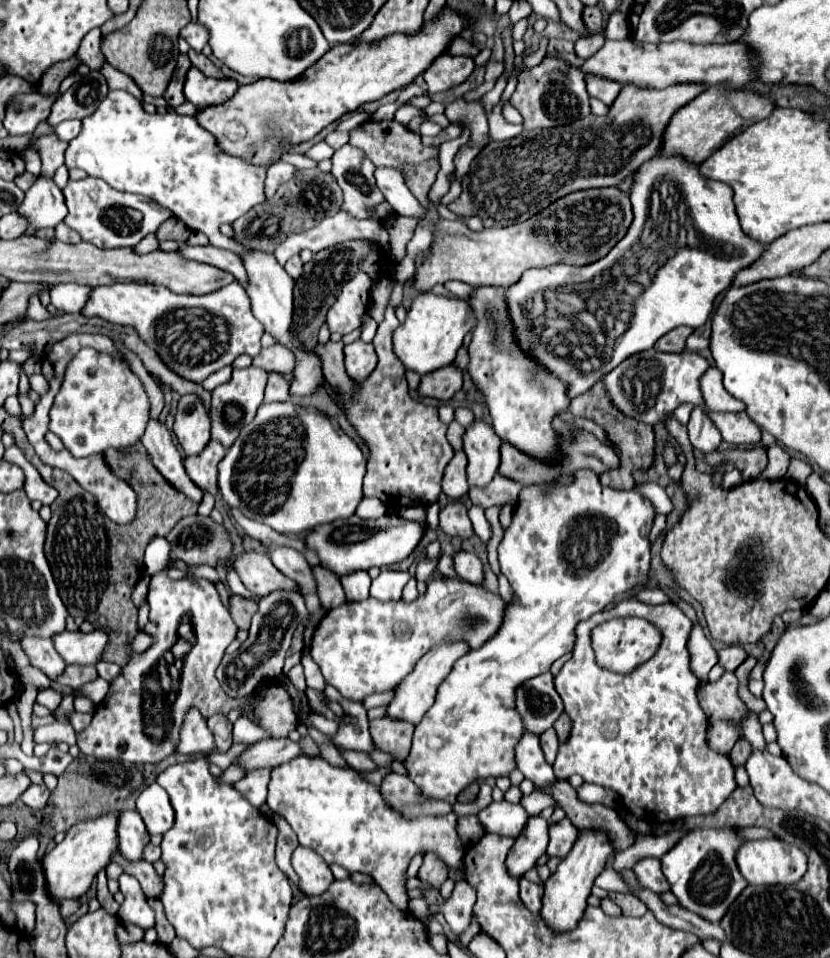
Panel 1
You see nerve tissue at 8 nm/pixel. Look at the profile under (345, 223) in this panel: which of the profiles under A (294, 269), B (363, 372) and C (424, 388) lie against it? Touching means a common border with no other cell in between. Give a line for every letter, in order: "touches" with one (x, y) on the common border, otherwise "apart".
A: touches (289, 259)
B: apart
C: apart

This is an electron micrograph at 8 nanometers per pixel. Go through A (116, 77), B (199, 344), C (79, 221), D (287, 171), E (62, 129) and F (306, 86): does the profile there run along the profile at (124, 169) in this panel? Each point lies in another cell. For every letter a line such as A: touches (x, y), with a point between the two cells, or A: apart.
A: touches (127, 91)
B: apart
C: touches (131, 192)
D: touches (264, 183)
E: touches (78, 133)
F: touches (224, 151)

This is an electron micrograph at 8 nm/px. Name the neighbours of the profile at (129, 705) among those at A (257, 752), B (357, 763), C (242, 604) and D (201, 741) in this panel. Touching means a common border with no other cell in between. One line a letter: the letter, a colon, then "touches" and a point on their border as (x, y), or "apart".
A: touches (279, 738)
B: apart
C: touches (233, 619)
D: touches (183, 722)

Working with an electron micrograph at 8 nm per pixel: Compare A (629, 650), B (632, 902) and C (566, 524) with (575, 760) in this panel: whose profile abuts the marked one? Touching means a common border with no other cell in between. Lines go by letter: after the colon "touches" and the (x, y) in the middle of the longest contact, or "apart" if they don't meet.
A: touches (640, 663)
B: apart
C: touches (586, 619)

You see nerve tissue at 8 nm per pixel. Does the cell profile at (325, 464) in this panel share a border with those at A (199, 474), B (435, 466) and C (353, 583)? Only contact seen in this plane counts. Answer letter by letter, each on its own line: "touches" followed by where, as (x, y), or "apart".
A: touches (217, 473)
B: touches (363, 478)
C: apart

